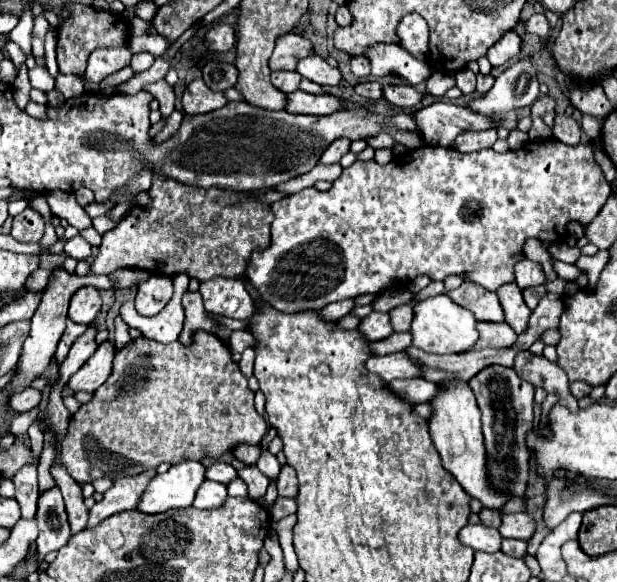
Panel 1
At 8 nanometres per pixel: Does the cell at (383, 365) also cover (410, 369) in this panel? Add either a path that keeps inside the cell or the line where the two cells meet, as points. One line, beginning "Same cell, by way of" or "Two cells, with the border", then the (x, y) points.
Same cell, by way of (397, 366)

